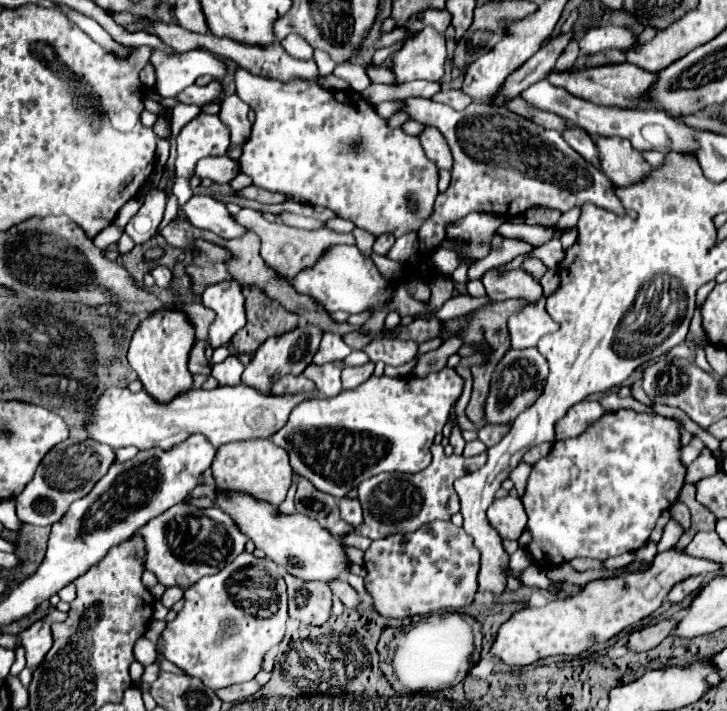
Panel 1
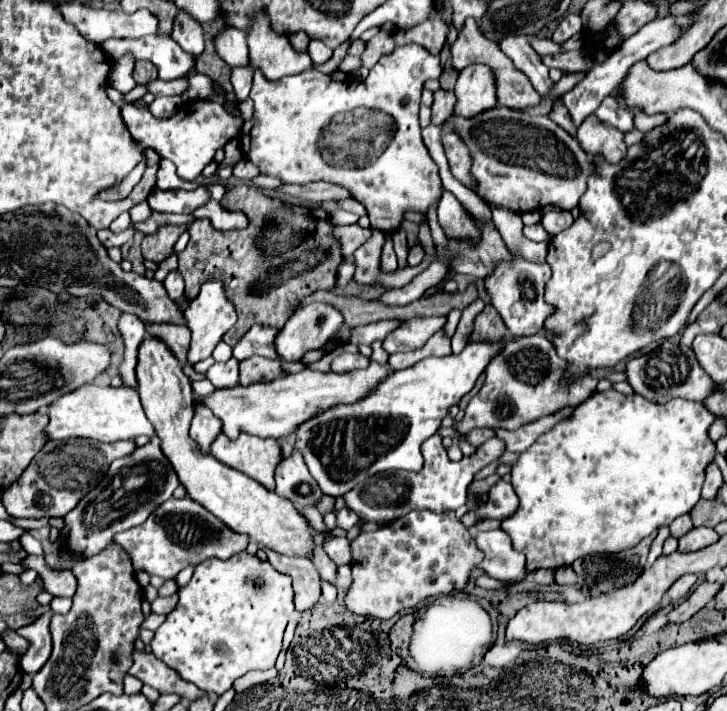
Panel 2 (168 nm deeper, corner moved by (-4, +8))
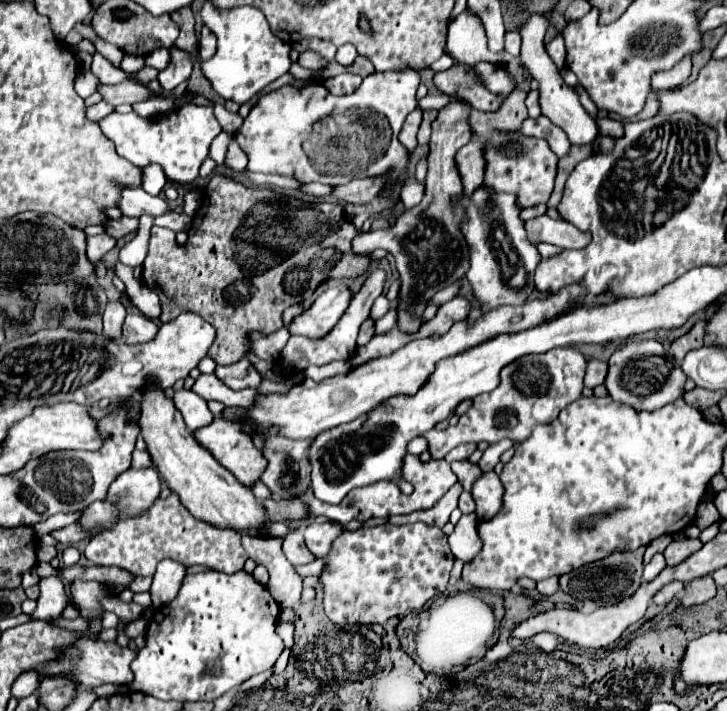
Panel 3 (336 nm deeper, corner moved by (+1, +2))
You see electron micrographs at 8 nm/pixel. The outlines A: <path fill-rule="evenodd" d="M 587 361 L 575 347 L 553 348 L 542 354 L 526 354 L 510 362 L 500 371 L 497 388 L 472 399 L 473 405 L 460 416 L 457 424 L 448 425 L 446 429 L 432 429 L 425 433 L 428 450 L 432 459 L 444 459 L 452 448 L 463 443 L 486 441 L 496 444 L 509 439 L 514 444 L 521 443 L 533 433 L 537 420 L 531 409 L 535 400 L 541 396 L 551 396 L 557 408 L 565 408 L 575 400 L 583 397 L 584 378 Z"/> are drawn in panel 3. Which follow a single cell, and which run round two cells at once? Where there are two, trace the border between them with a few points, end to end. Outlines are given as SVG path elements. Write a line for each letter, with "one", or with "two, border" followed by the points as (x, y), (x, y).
A: one

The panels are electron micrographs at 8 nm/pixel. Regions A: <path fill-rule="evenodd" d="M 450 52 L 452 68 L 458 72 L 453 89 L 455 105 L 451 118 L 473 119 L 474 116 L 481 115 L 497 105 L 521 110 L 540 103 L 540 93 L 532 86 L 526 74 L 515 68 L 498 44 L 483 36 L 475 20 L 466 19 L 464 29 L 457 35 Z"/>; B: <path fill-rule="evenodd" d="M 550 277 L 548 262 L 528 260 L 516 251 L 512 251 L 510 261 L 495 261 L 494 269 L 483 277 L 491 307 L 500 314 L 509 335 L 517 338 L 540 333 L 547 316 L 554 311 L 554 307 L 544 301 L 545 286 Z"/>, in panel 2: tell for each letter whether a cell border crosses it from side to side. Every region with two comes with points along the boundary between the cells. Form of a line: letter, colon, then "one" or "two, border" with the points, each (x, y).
A: two, border (458, 73), (470, 64), (483, 64), (491, 73), (494, 81), (494, 94), (497, 104)
B: one

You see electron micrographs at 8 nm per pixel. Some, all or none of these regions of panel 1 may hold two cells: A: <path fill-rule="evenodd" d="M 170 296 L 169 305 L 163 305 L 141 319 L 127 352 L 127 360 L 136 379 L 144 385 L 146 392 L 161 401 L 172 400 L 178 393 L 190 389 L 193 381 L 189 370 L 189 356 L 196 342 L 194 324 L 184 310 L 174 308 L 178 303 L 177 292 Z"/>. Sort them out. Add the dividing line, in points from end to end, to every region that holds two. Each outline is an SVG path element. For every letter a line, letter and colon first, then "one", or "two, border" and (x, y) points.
A: one

